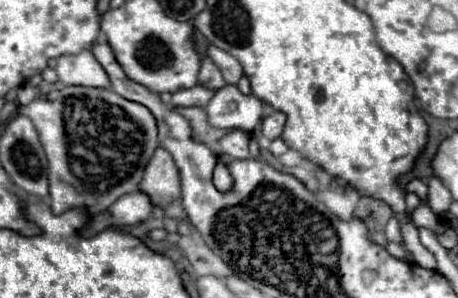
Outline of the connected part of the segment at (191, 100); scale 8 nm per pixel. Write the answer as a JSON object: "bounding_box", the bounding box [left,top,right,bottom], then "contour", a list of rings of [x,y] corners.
{"bounding_box":[172,85,214,107],"contour":[[[194,85],[190,89],[182,89],[172,93],[172,105],[174,107],[206,107],[206,103],[212,99],[214,91],[202,87],[202,85]]]}

